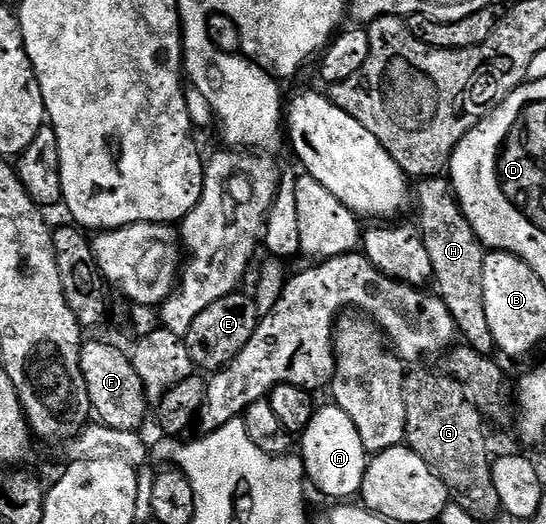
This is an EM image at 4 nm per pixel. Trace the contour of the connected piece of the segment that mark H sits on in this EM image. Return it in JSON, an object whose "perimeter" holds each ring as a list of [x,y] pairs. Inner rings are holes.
{"perimeter":[[[444,175],[418,179],[411,192],[411,204],[414,209],[417,207],[415,223],[421,232],[423,246],[427,246],[427,255],[431,257],[436,295],[440,296],[447,310],[451,310],[460,339],[479,354],[493,356],[495,338],[491,338],[487,310],[483,310],[483,262],[487,249],[475,230],[471,230],[471,222],[467,222],[463,214],[452,183]]]}

